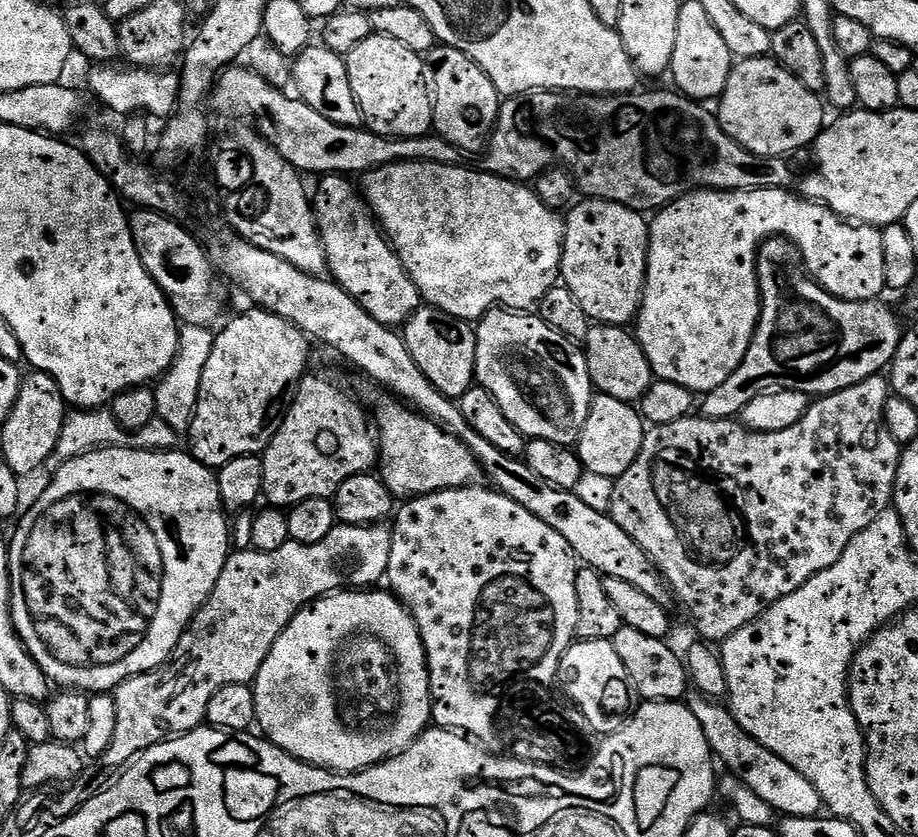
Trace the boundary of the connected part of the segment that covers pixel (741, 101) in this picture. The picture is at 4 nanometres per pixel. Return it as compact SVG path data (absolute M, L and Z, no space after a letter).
M771 58L739 61L726 82L726 90L720 95L718 107L720 107L718 119L726 134L730 134L734 142L759 156L786 156L799 153L807 144L809 147L815 141L826 124L825 105L821 97L806 86L802 86L802 82L794 78L794 74L787 72L781 64L777 64Z

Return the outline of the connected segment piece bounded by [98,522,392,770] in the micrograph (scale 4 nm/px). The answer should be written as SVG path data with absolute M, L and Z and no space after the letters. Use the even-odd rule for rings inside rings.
M337 523L336 527L330 530L330 534L326 534L326 538L322 538L322 542L314 542L313 544L294 544L286 543L278 550L270 550L269 552L257 552L255 550L236 550L229 555L228 560L224 564L222 574L218 578L218 582L214 586L214 590L208 596L208 600L200 607L192 623L184 629L180 640L176 644L176 649L169 656L168 660L160 668L155 668L152 672L146 674L138 674L132 676L128 680L124 680L114 689L114 697L116 700L116 721L114 722L114 738L110 742L110 746L106 746L104 753L98 758L98 764L101 769L116 768L123 769L132 763L134 757L141 752L150 750L153 745L163 743L165 738L171 737L173 734L188 734L195 728L201 727L205 721L204 714L206 705L210 702L213 694L222 687L223 684L246 684L251 685L256 678L256 672L260 669L260 663L268 657L268 651L272 648L272 644L280 637L280 632L286 625L300 613L301 608L311 604L313 600L320 596L327 596L329 592L338 592L341 590L368 590L385 579L388 575L388 562L390 560L390 542L392 541L392 529L387 523L378 524L342 524Z

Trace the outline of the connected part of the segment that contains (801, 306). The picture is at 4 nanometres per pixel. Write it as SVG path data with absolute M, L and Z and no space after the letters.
M770 236L760 245L756 254L756 280L760 284L760 320L756 324L756 333L746 350L746 358L742 358L742 366L738 366L738 370L734 370L734 374L730 374L730 378L726 378L726 382L722 382L722 386L710 390L703 397L704 408L702 408L702 412L708 419L731 420L739 417L741 410L746 406L746 402L754 402L754 398L758 398L764 392L801 392L809 396L809 398L829 396L838 390L846 390L846 386L854 386L866 378L881 375L891 365L892 360L896 356L902 335L902 327L900 328L900 320L896 317L895 310L880 304L884 302L881 302L879 299L843 300L837 296L830 295L821 284L816 283L815 280L806 275L795 247L789 244L787 240L779 236Z

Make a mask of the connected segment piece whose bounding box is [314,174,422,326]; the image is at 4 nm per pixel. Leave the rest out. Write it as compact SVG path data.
M328 174L314 188L314 215L320 241L324 244L324 258L331 279L350 294L378 322L402 326L422 304L422 290L408 276L408 269L386 239L367 203L356 193L349 177Z

